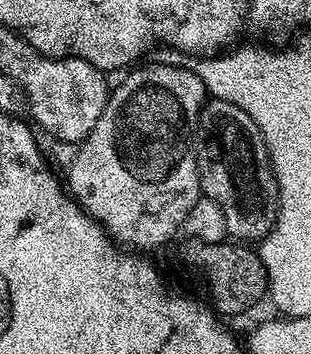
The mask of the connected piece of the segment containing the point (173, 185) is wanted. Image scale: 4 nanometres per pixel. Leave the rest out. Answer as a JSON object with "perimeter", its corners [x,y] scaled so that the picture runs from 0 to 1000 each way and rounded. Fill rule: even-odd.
{"perimeter":[[[482,178],[473,189],[457,186],[444,184],[408,198],[395,209],[408,212],[395,218],[392,237],[370,257],[363,249],[350,260],[334,319],[322,319],[322,342],[309,342],[296,376],[283,376],[283,387],[264,395],[257,412],[241,424],[254,427],[241,432],[238,452],[225,460],[225,528],[219,517],[222,548],[251,571],[251,582],[280,596],[312,630],[328,633],[357,675],[418,703],[527,695],[559,661],[576,661],[585,653],[592,613],[605,613],[617,579],[630,579],[630,568],[650,551],[650,525],[637,497],[637,452],[624,424],[630,415],[630,362],[640,356],[637,319],[669,268],[662,243],[650,237],[637,209],[608,186],[569,189],[559,178]]]}

